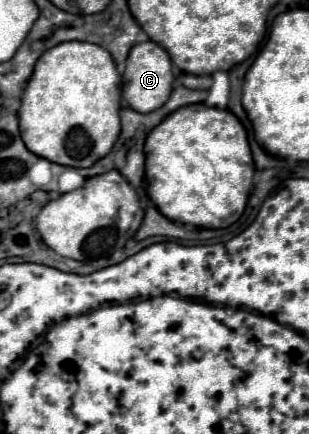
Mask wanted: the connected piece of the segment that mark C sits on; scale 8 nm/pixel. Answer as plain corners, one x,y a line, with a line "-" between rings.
152,40
136,44
128,54
126,72
124,72
126,84
122,84
122,96
128,100
130,108
134,108
136,112
142,112
142,114
154,112
156,108
160,108
172,92
172,72
170,72
170,68
172,68
170,56
160,44
154,44

